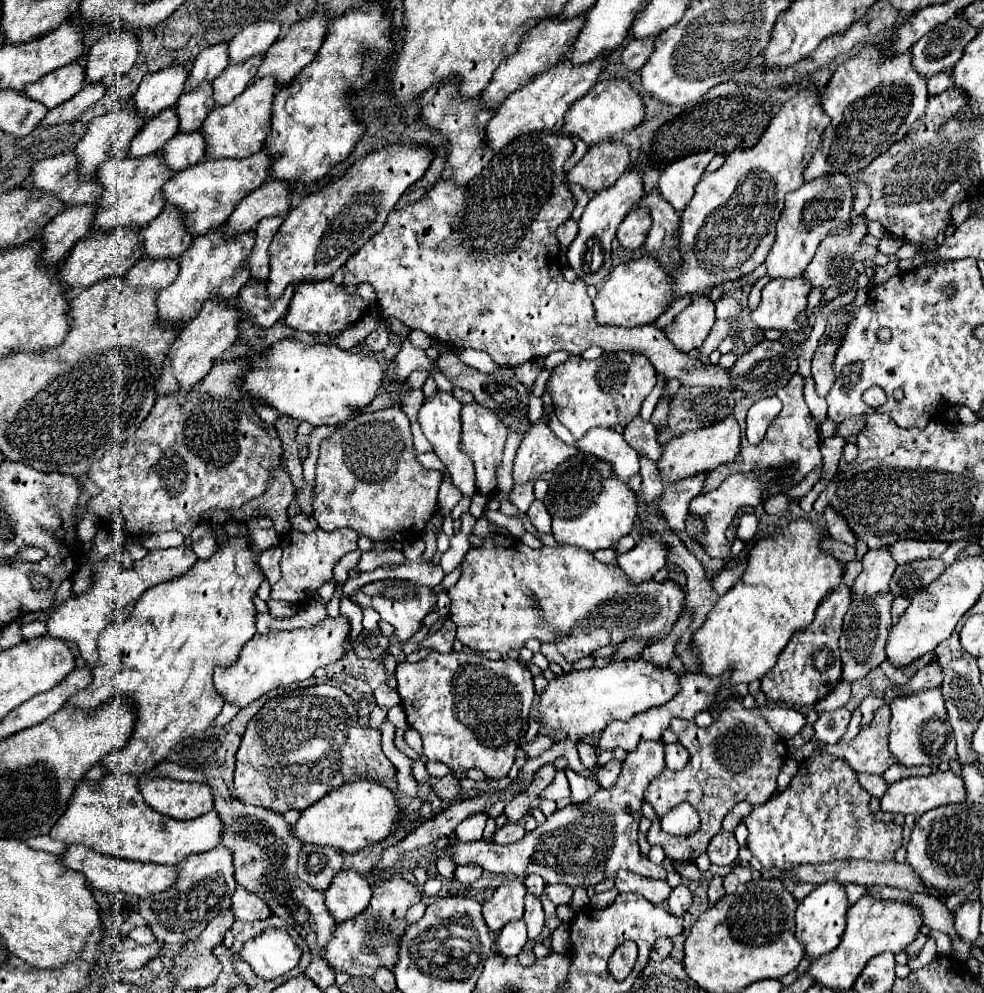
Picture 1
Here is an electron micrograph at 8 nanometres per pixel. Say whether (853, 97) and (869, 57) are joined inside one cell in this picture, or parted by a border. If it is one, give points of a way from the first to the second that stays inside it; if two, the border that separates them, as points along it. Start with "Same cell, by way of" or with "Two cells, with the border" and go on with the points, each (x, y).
Same cell, by way of (860, 77)

